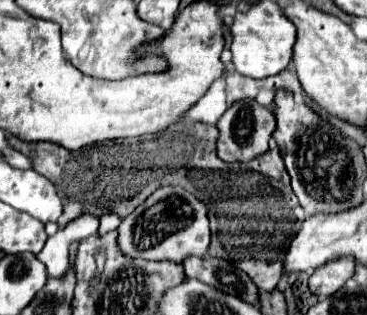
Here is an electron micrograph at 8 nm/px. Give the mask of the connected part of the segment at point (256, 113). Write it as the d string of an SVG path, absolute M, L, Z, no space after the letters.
M240 99L240 101L234 101L226 109L226 113L218 119L216 127L220 129L218 157L228 161L228 163L250 161L256 155L262 155L264 151L268 151L270 137L272 137L272 133L276 129L276 117L268 107L260 105L256 99Z

